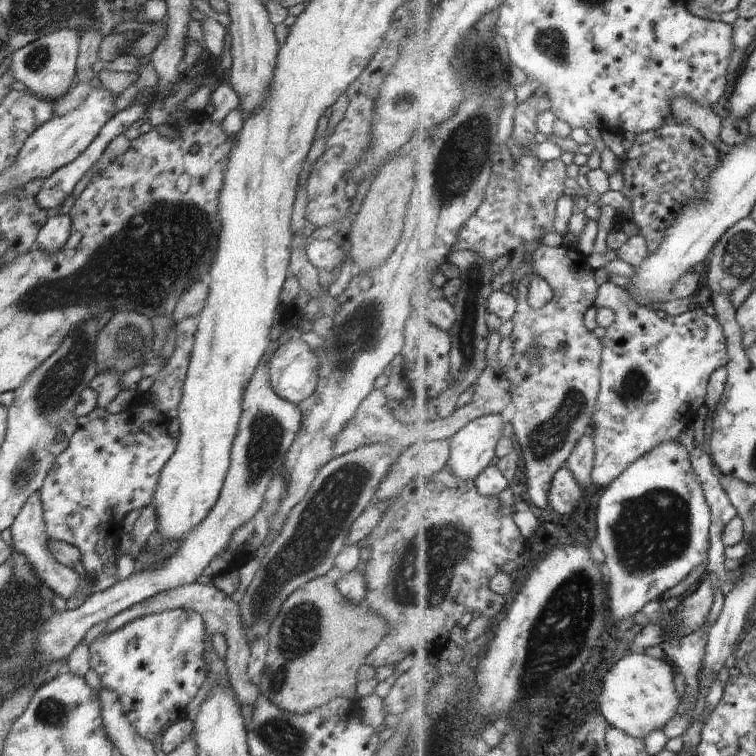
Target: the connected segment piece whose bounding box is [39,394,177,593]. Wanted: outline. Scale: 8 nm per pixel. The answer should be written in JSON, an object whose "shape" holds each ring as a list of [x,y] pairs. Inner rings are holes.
{"shape":[[[142,394],[116,414],[96,407],[90,414],[77,417],[77,427],[70,437],[69,445],[56,458],[39,490],[47,539],[68,543],[79,550],[81,562],[88,572],[92,593],[108,590],[118,581],[116,560],[118,544],[123,534],[120,523],[129,512],[142,510],[153,502],[162,469],[177,447],[177,439],[168,433],[169,422],[170,419],[144,400]]]}

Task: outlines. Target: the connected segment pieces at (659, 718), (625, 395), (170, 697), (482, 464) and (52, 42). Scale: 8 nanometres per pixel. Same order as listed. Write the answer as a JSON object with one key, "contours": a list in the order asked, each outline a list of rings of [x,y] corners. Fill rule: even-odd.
{"contours":[[[[633,652],[620,659],[608,672],[606,678],[600,682],[602,690],[598,692],[602,701],[602,710],[612,727],[625,730],[633,737],[646,738],[654,730],[662,730],[669,725],[674,717],[679,715],[682,706],[682,696],[676,686],[676,665],[666,657],[654,658],[644,652]]],[[[612,281],[602,283],[597,306],[614,309],[617,314],[616,322],[602,338],[605,354],[601,397],[592,426],[592,436],[597,448],[592,482],[607,489],[629,466],[660,445],[680,442],[684,430],[696,424],[696,414],[706,405],[712,374],[723,366],[728,366],[730,358],[728,338],[722,323],[706,314],[704,309],[667,316],[651,307],[639,305],[626,288]]],[[[168,609],[130,621],[107,635],[101,634],[89,644],[90,668],[100,677],[101,686],[117,694],[125,717],[142,738],[151,742],[158,734],[164,734],[167,728],[186,718],[187,704],[208,673],[204,662],[205,631],[204,619],[196,611]]],[[[500,413],[467,424],[451,438],[451,469],[465,481],[476,481],[494,462],[506,423]]],[[[61,28],[19,48],[12,56],[8,70],[13,74],[15,81],[22,82],[26,86],[26,90],[54,102],[76,82],[78,51],[79,34],[77,30]]]]}

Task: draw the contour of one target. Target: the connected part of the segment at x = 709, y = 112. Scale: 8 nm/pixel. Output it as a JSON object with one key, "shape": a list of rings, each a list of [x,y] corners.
{"shape":[[[690,97],[675,99],[673,109],[676,122],[691,124],[701,130],[702,134],[705,134],[705,137],[714,144],[720,142],[725,117],[722,110],[716,111],[714,107],[702,106]]]}

